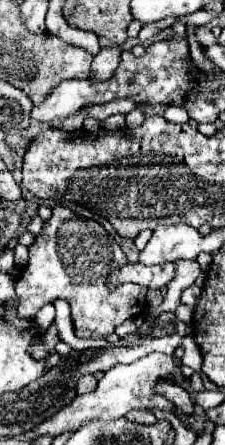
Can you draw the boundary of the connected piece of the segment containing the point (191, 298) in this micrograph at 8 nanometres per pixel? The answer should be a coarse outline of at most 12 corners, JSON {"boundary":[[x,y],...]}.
{"boundary":[[193,284],[182,292],[180,300],[193,308],[201,288]]}

